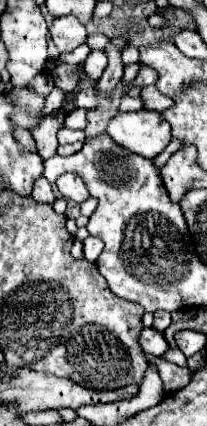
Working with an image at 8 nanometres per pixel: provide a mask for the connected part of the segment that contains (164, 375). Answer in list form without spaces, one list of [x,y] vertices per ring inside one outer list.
[[[145,354],[145,356],[149,361],[155,362],[159,366],[159,374],[161,374],[161,380],[163,380],[163,390],[167,394],[175,392],[175,390],[181,390],[183,386],[189,384],[189,380],[191,380],[191,370],[189,368],[181,368],[177,364],[159,360],[159,358],[149,354]]]

